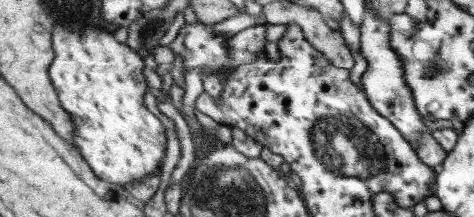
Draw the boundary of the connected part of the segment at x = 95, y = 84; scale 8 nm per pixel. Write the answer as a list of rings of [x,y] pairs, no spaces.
[[[58,25],[58,29],[55,27],[53,33],[53,46],[54,51],[56,51],[56,59],[53,61],[53,65],[50,65],[50,77],[54,87],[58,90],[58,96],[61,99],[62,106],[70,112],[72,115],[72,120],[76,124],[76,131],[74,131],[74,136],[76,136],[76,146],[81,150],[83,157],[91,165],[94,173],[98,177],[102,177],[104,181],[108,183],[114,183],[120,185],[121,187],[126,188],[126,185],[132,185],[132,183],[140,183],[144,179],[148,179],[152,173],[158,171],[158,167],[167,158],[167,146],[168,145],[168,135],[166,135],[166,127],[164,123],[160,121],[160,117],[156,117],[144,103],[144,95],[148,93],[148,83],[146,83],[146,77],[144,77],[144,58],[141,54],[136,53],[126,42],[119,43],[114,39],[113,29],[90,27],[84,33],[74,32],[71,30],[66,30],[62,25]]]

